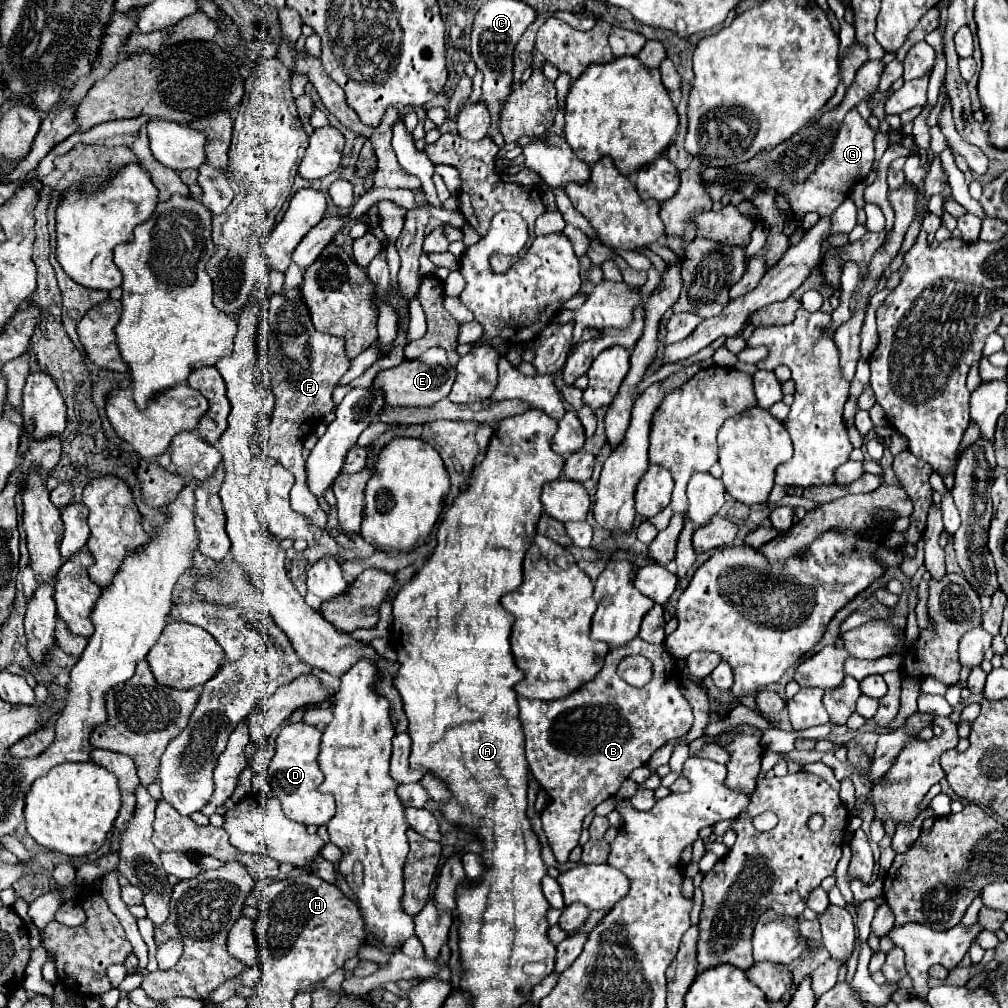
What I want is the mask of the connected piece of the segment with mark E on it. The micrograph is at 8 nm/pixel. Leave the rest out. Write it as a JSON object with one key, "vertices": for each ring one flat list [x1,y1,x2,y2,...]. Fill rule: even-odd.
{"vertices":[[429,348,415,360,403,360,399,366,381,370,373,386,383,392,385,404,389,406,433,406,437,400,445,398,451,392,457,370,449,364,443,348]]}

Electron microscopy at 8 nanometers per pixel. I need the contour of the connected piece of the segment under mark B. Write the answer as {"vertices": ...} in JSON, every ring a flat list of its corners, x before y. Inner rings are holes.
{"vertices":[[633,638,631,642,627,642,627,646,619,646,611,650,595,682,585,684,581,690,569,694,563,700,543,702,543,700,519,698,519,710,521,710,519,718,525,730,529,768,549,796,549,802,541,812,541,824,543,824,541,828,559,864,565,864,569,858,569,852,579,844,583,818,589,812,593,812,597,804,615,796,623,780,627,780,635,768,645,766,657,748,661,748,669,740,675,740,687,734,693,724,693,712,689,702,681,694,681,686,675,674,675,662,671,654,667,654,663,646,643,642,641,638],[631,654,641,654,653,662,653,678,645,688,629,686,625,680,617,676,617,664]]}

